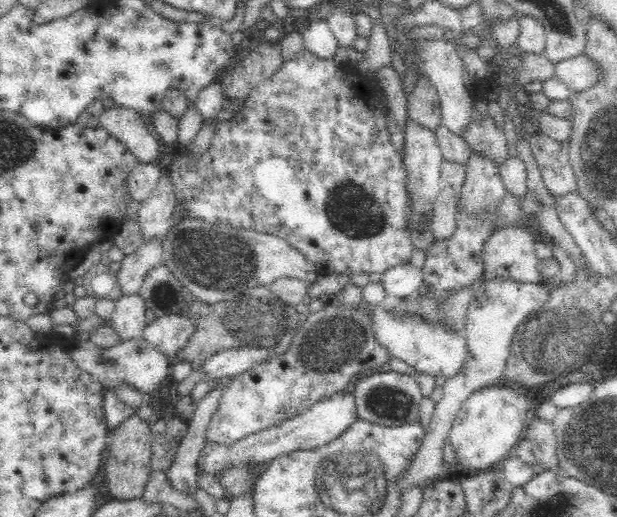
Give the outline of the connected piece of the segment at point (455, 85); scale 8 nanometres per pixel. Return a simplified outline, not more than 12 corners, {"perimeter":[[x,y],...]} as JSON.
{"perimeter":[[418,40],[441,125],[464,138],[475,98],[456,42]]}

